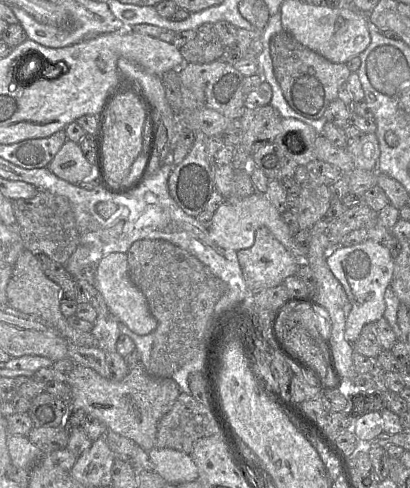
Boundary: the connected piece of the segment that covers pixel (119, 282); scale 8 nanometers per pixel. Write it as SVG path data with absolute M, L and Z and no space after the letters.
M113 252L99 261L95 270L94 286L102 295L111 316L115 317L118 322L125 324L138 335L146 335L155 331L156 320L149 310L146 297L129 277L126 253Z

